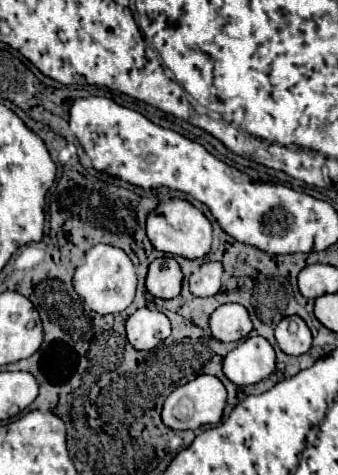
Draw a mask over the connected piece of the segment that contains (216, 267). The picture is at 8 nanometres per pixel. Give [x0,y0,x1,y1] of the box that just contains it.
[190,261,222,297]

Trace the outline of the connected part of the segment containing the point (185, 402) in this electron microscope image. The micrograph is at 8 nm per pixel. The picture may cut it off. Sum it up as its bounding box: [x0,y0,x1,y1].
[162,375,226,431]

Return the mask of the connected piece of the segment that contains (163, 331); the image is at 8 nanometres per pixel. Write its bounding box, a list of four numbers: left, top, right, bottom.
[126,307,170,351]

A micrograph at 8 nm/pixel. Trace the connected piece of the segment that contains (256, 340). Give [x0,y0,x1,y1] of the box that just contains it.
[224,337,276,385]

